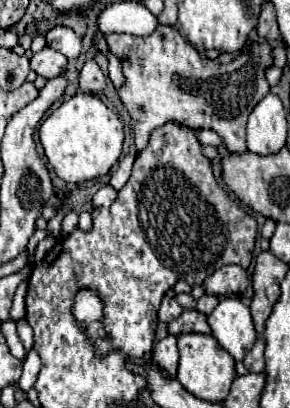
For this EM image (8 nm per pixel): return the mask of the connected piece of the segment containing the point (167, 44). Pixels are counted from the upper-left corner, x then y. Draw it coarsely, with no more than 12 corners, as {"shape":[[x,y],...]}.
{"shape":[[178,29],[106,41],[138,151],[168,121],[246,151],[268,41],[226,65]]}

